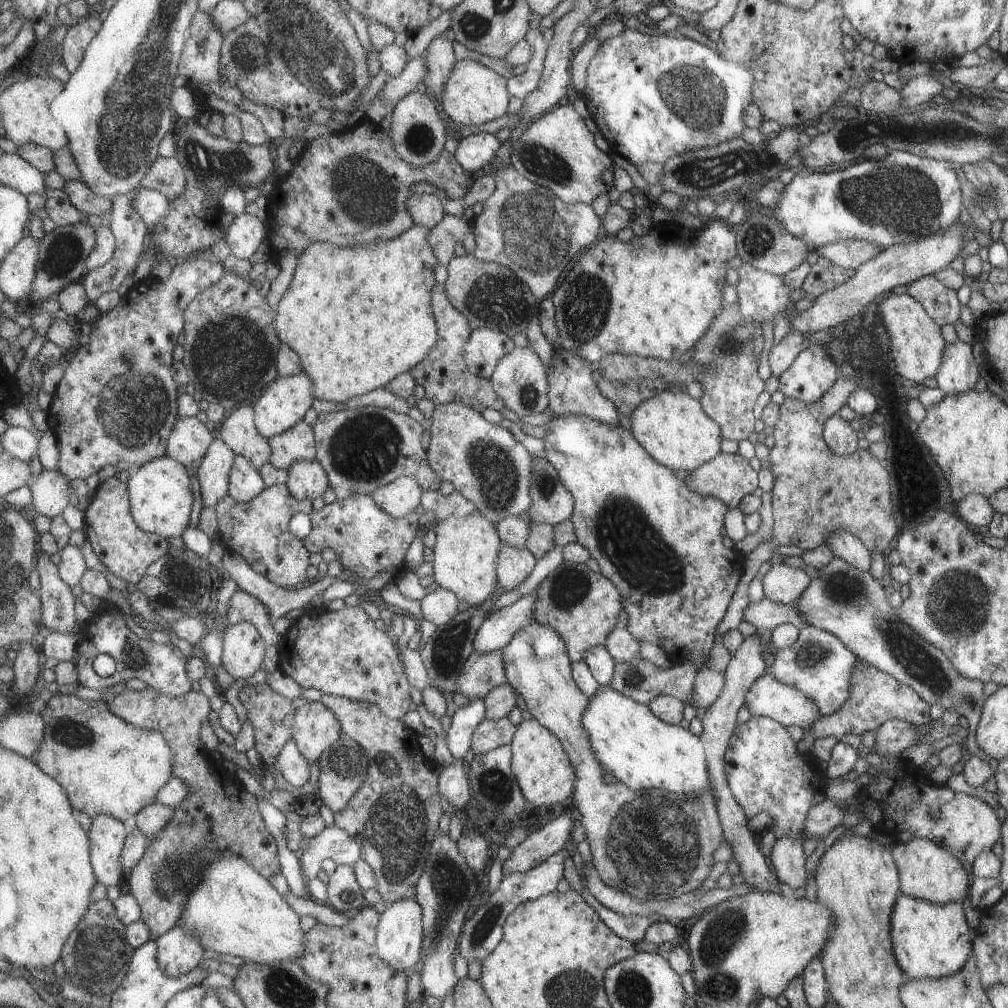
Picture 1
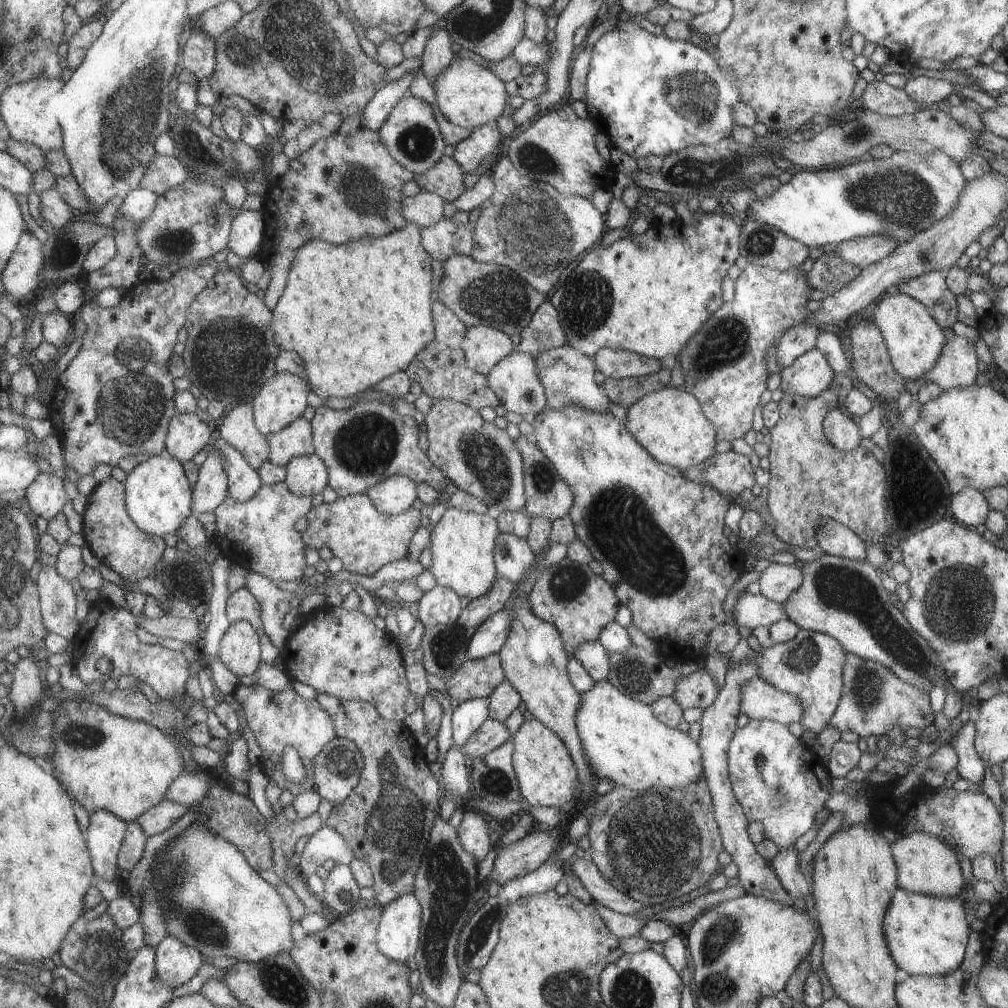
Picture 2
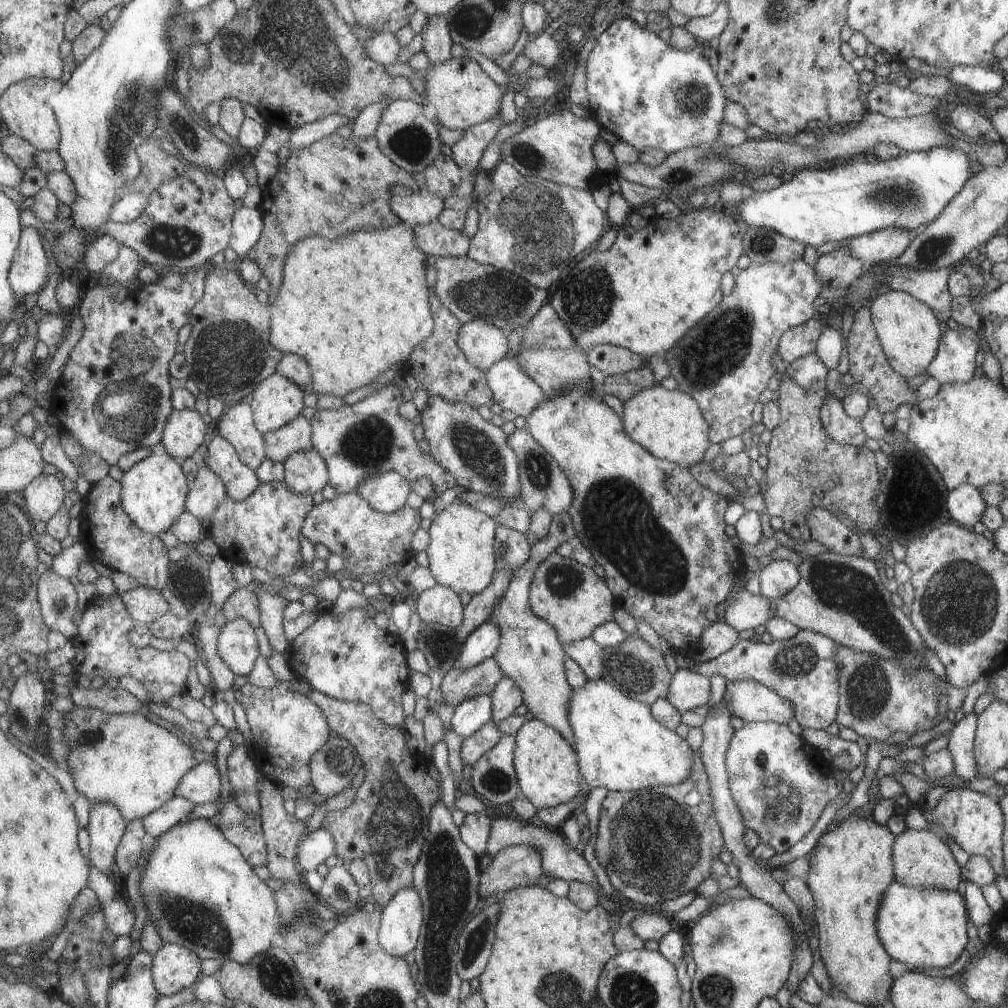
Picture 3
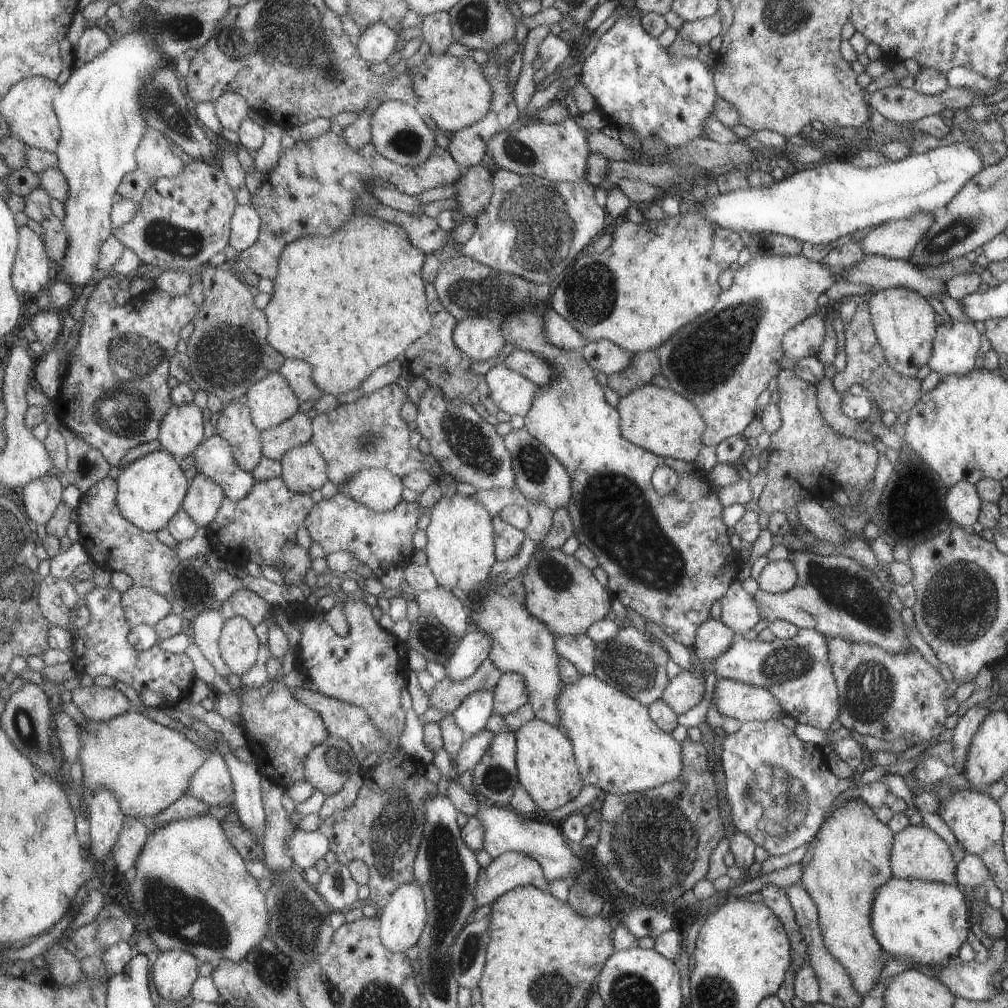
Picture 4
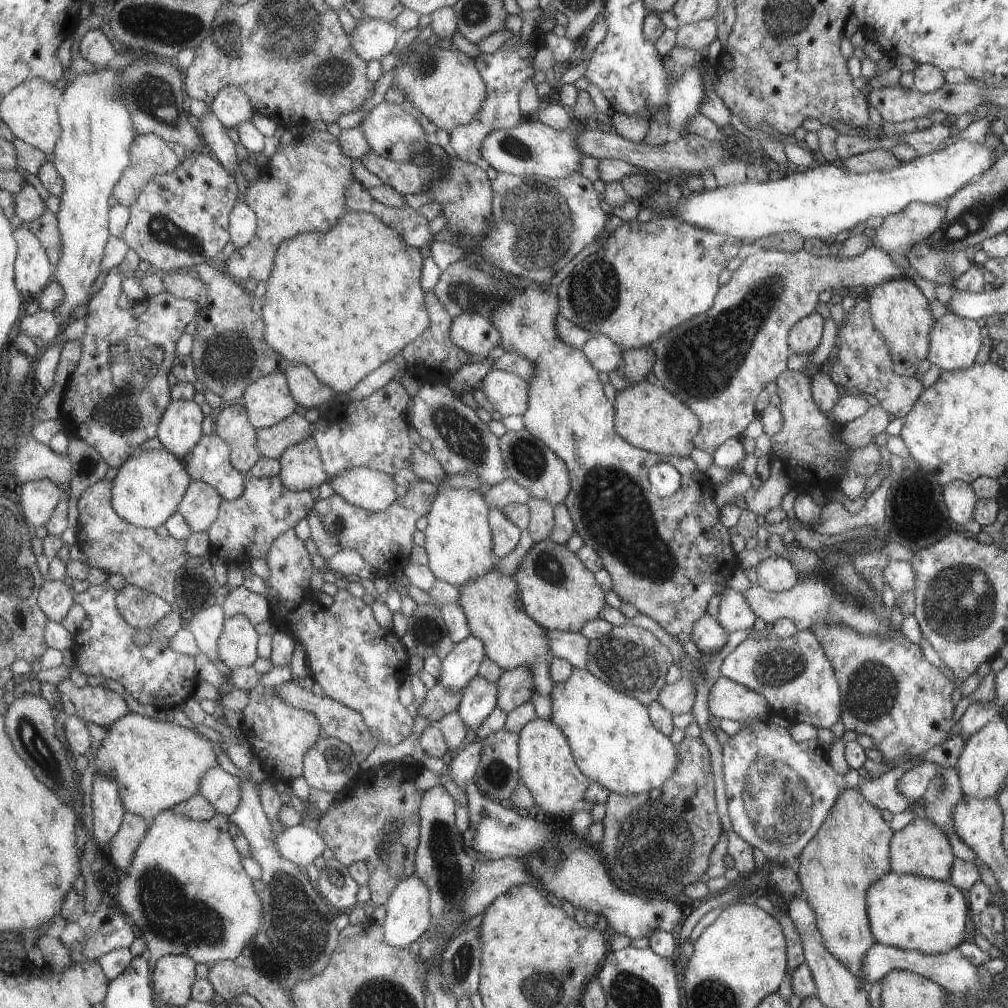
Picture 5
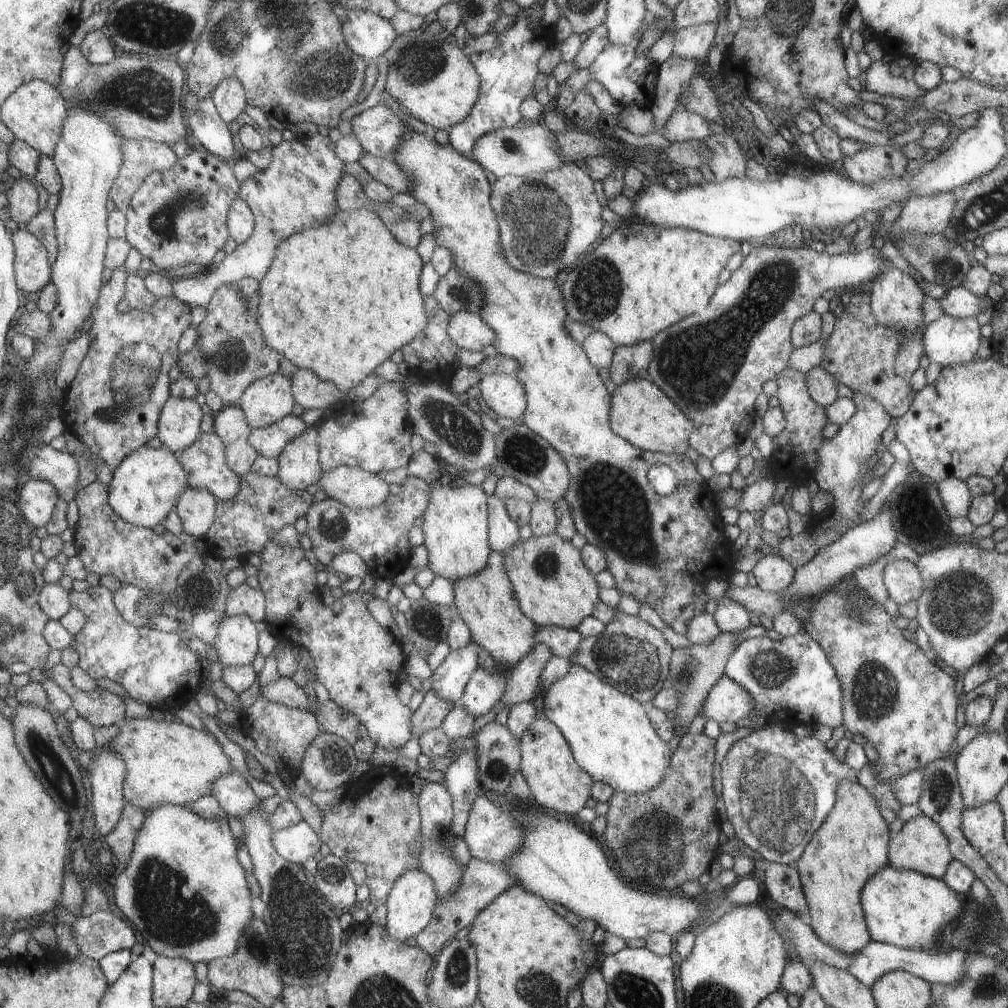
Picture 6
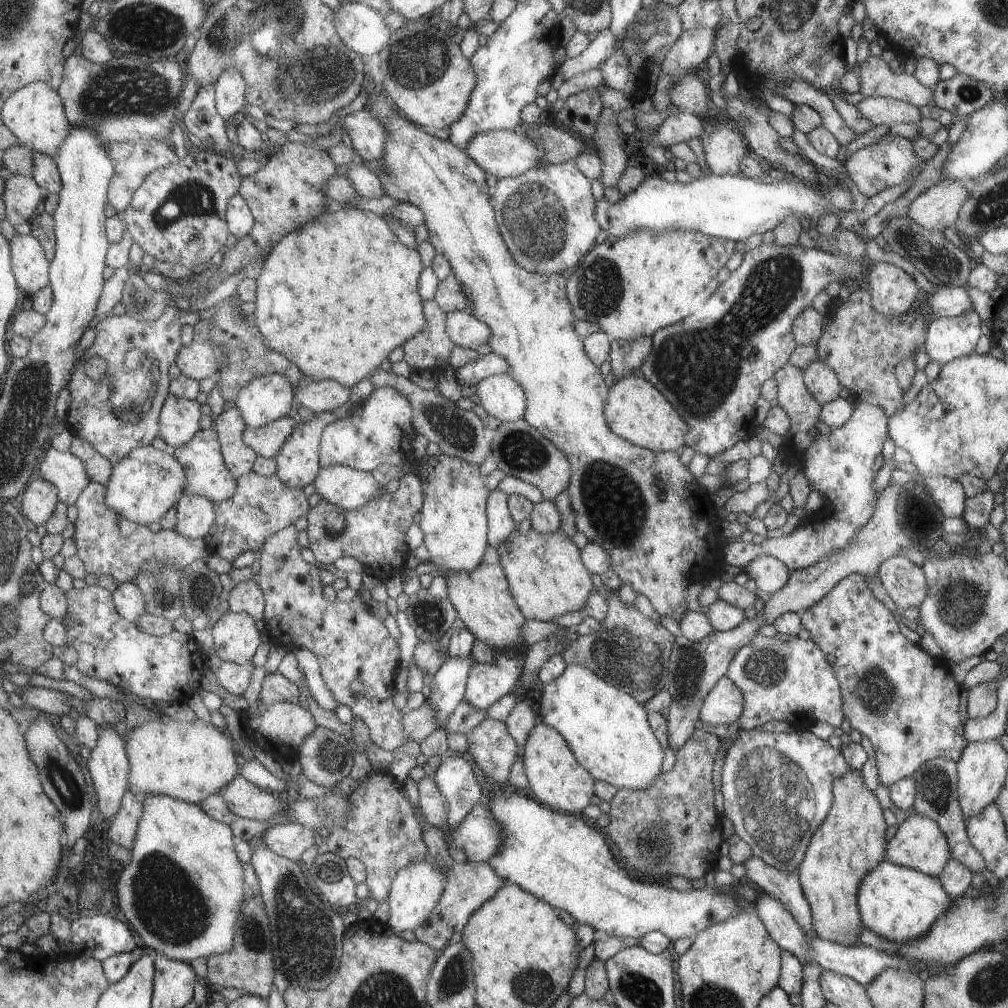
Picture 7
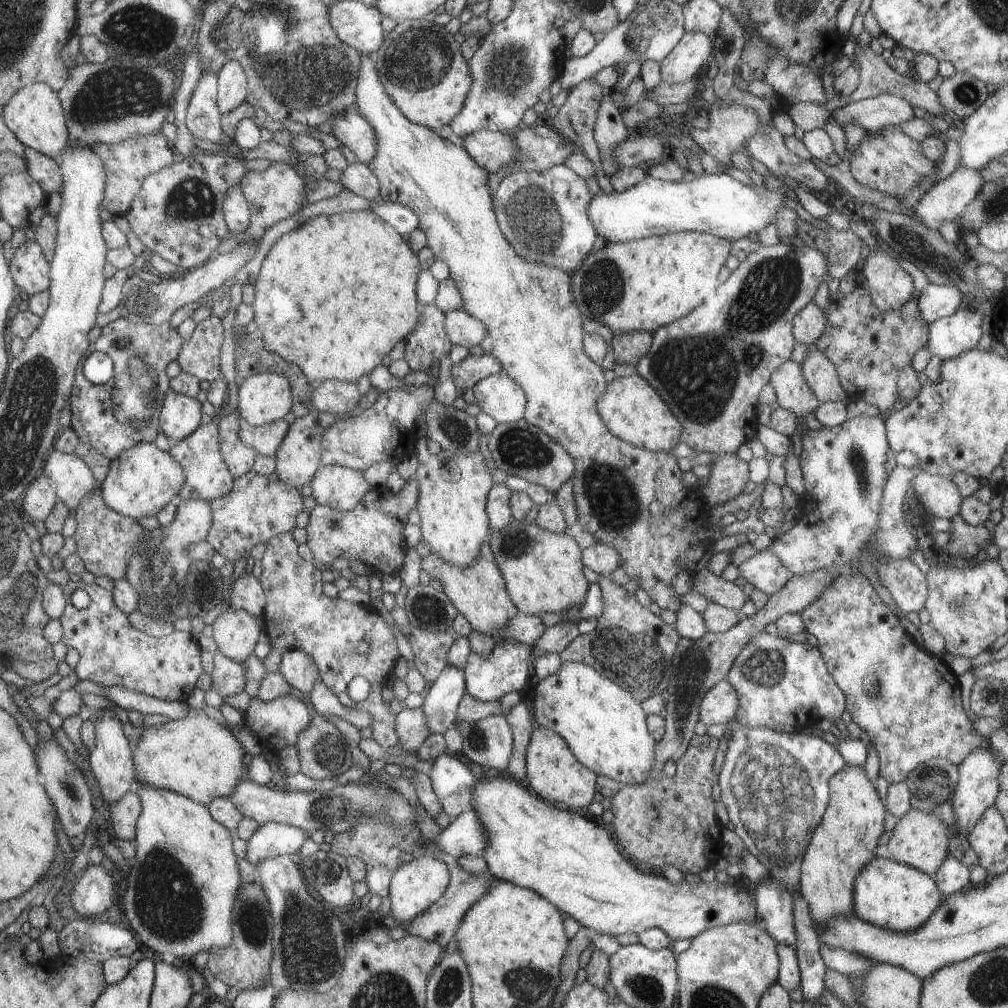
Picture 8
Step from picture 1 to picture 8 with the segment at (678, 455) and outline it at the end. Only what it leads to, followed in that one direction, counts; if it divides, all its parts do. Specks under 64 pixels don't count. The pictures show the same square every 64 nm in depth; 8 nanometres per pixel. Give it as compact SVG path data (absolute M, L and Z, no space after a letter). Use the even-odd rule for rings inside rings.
M637 373L615 376L607 384L601 398L597 398L596 407L601 420L604 420L613 436L637 448L667 452L680 442L680 434L684 430L680 421L673 416L668 404L661 400L656 389Z

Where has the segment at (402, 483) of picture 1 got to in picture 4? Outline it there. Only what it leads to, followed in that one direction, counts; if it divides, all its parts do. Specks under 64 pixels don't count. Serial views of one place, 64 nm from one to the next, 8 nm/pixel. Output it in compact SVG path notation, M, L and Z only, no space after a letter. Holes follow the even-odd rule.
M363 468L337 490L359 504L367 506L369 510L381 513L391 510L402 500L403 484L401 484L401 477L395 476L392 472Z

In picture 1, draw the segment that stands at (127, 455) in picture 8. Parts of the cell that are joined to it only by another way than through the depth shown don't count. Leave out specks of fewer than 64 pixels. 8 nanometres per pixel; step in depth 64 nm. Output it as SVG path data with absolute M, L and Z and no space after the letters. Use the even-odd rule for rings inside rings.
M159 456L131 470L128 485L129 512L132 519L143 532L155 533L157 536L175 538L181 536L189 520L189 510L193 504L191 482L187 470L169 456Z

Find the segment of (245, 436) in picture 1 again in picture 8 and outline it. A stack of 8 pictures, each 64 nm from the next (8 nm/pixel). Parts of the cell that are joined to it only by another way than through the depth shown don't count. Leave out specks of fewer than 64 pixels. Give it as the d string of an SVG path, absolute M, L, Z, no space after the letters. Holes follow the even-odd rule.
M235 412L227 414L225 418L217 419L219 426L220 453L228 470L235 479L252 470L256 452L240 439L237 430L240 428L239 416Z

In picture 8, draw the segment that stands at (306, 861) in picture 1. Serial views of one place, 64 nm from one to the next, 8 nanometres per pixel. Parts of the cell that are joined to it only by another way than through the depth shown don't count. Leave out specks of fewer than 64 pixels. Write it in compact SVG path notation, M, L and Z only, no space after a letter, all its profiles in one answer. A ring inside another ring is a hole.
M276 822L259 825L245 841L245 860L256 867L262 858L275 858L279 855L298 855L298 850L310 832Z

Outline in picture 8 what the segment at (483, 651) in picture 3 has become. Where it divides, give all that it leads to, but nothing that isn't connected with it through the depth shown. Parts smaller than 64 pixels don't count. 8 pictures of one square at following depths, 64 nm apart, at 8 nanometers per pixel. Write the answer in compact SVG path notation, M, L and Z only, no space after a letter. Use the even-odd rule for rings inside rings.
M446 664L423 697L421 712L429 734L443 734L454 722L457 705L465 694L464 672Z

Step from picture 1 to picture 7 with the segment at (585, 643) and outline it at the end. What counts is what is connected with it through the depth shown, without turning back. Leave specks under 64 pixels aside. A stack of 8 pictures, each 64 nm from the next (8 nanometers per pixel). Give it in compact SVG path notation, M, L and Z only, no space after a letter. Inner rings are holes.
M516 523L513 532L496 551L508 579L509 592L512 592L517 608L526 619L549 622L585 606L593 588L591 573L581 564L577 546L566 534L561 534L561 530L543 533L530 527L527 532L521 533L519 523Z

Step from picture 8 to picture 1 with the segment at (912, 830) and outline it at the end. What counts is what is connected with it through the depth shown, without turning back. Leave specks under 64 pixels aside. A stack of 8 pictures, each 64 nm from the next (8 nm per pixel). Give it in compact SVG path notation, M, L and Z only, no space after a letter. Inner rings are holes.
M911 836L906 842L891 841L893 860L899 869L900 892L905 896L925 900L929 904L947 904L963 902L969 892L969 876L963 870L956 857L951 856L945 848L927 838Z

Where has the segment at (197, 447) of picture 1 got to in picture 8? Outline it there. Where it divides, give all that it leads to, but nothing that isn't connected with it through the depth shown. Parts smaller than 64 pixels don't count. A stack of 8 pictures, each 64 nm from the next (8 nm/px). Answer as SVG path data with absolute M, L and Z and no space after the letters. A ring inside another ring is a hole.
M173 390L165 394L163 406L160 410L159 426L170 442L183 440L185 436L196 430L201 418L199 402L195 397L183 396Z

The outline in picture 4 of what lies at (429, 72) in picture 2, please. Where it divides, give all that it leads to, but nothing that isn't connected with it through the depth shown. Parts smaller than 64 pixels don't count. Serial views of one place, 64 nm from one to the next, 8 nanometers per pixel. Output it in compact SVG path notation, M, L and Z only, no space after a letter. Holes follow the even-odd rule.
M437 11L424 16L421 24L421 36L433 56L447 53L447 46L453 41L448 12Z

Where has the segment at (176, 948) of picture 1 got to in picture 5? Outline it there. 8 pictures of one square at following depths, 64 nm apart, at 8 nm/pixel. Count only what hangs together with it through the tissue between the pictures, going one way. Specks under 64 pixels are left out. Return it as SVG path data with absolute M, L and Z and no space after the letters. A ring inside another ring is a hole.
M165 955L154 961L153 996L157 996L158 1005L183 1007L195 982L195 962L191 958Z

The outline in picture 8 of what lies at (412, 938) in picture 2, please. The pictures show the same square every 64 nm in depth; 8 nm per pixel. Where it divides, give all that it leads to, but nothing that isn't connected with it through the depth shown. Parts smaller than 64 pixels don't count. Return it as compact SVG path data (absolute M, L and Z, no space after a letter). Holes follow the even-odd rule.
M425 854L413 858L408 863L402 864L392 876L391 885L388 887L389 910L395 924L405 926L415 916L421 915L431 904L435 903L444 894L449 882L448 865L432 855Z

